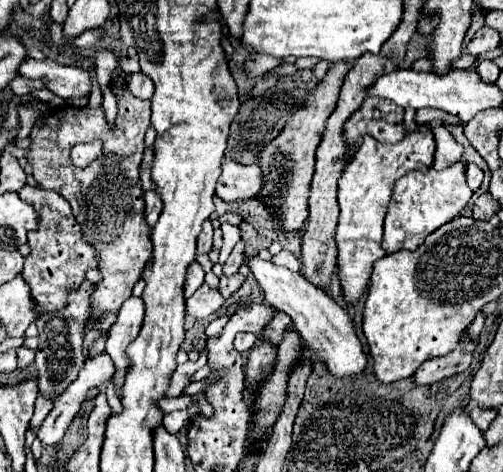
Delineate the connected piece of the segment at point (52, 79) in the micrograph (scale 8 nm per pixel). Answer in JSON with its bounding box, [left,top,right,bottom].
[18,59,92,99]

